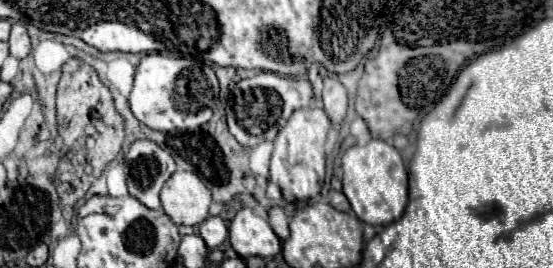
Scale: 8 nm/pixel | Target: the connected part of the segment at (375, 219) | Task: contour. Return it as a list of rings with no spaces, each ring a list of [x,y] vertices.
[[[371,140],[365,146],[351,146],[343,154],[343,194],[359,220],[371,226],[385,226],[401,218],[407,206],[407,170],[395,146],[385,140]]]

